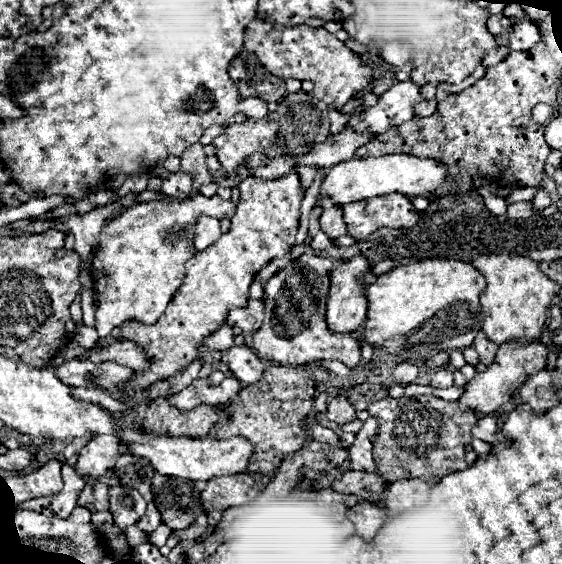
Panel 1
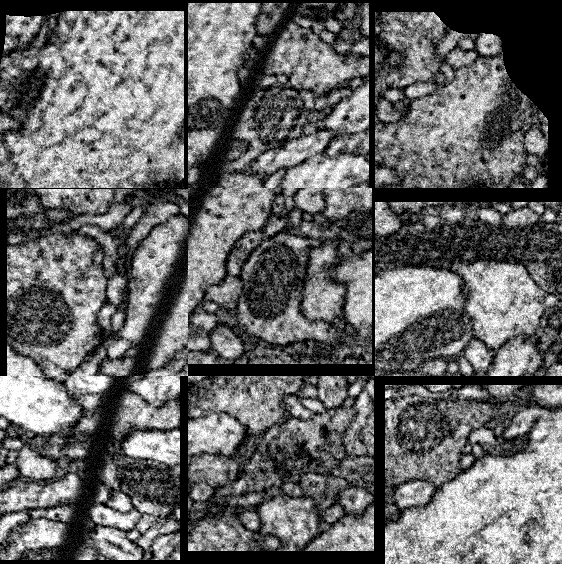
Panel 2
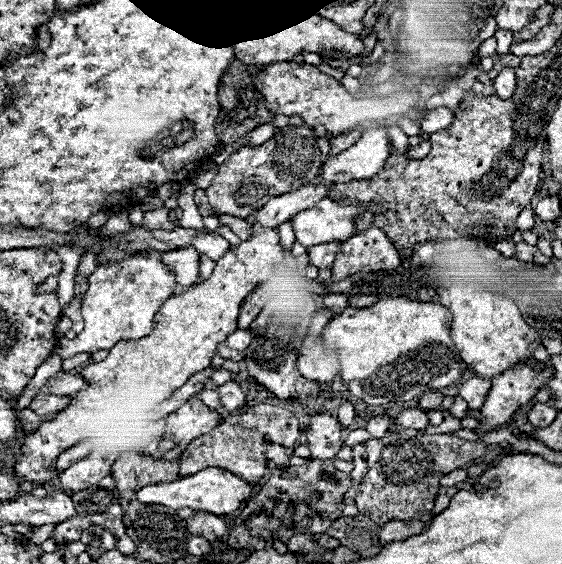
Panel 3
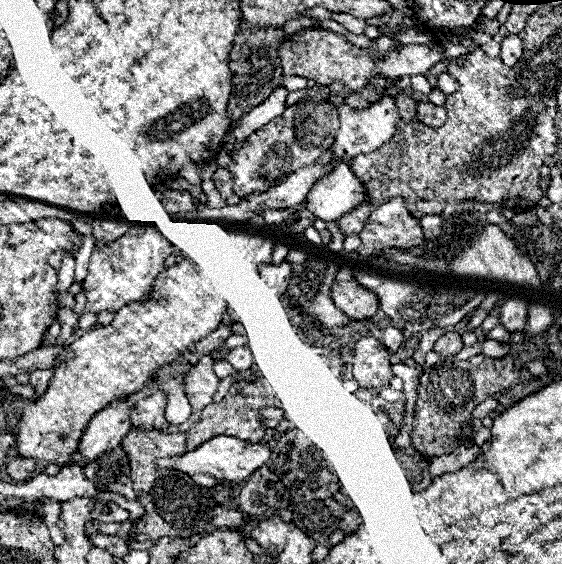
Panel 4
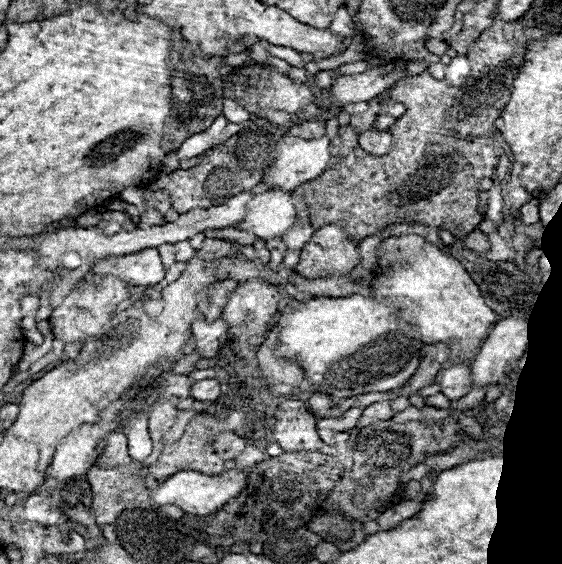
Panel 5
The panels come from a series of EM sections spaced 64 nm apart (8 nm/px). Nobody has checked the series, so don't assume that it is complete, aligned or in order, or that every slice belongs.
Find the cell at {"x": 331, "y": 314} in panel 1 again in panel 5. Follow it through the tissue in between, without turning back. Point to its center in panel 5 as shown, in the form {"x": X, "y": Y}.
{"x": 283, "y": 376}

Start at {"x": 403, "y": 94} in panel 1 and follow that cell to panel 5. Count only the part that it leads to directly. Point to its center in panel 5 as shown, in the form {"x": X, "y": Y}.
{"x": 298, "y": 161}

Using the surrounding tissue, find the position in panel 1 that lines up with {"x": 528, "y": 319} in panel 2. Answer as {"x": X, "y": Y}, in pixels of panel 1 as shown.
{"x": 536, "y": 310}

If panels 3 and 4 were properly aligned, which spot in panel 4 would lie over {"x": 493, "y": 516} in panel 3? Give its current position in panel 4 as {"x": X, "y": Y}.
{"x": 530, "y": 445}

